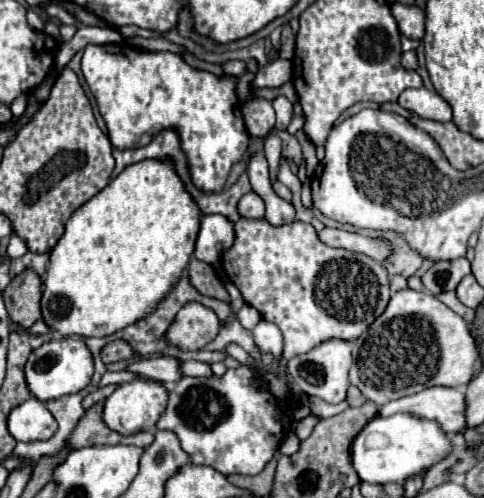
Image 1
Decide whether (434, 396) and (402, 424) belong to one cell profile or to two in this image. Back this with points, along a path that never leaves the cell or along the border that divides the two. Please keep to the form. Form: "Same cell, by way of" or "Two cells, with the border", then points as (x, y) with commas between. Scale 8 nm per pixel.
Two cells, with the border (377, 416), (387, 418), (395, 415), (395, 413), (406, 413), (407, 415), (423, 418), (424, 420), (436, 421), (439, 427), (446, 434), (450, 435)

